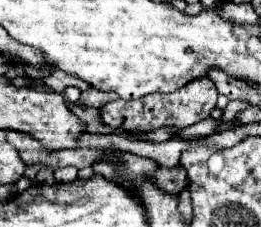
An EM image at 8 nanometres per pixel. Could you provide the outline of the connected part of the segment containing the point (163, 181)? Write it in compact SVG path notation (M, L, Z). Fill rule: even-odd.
M158 166L154 170L154 174L148 176L162 192L166 194L172 194L172 196L178 196L186 186L188 186L188 176L186 176L186 170L182 166L176 166L176 168L162 168Z

